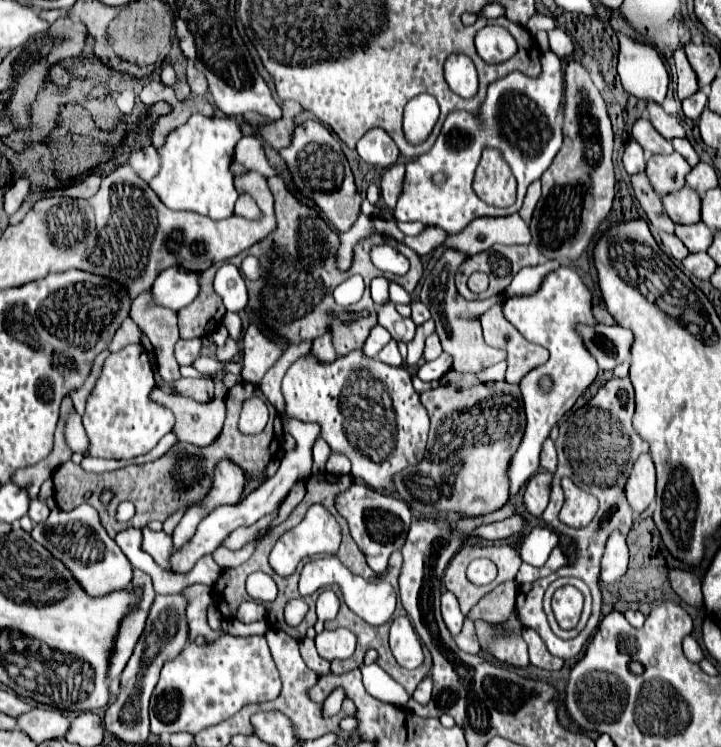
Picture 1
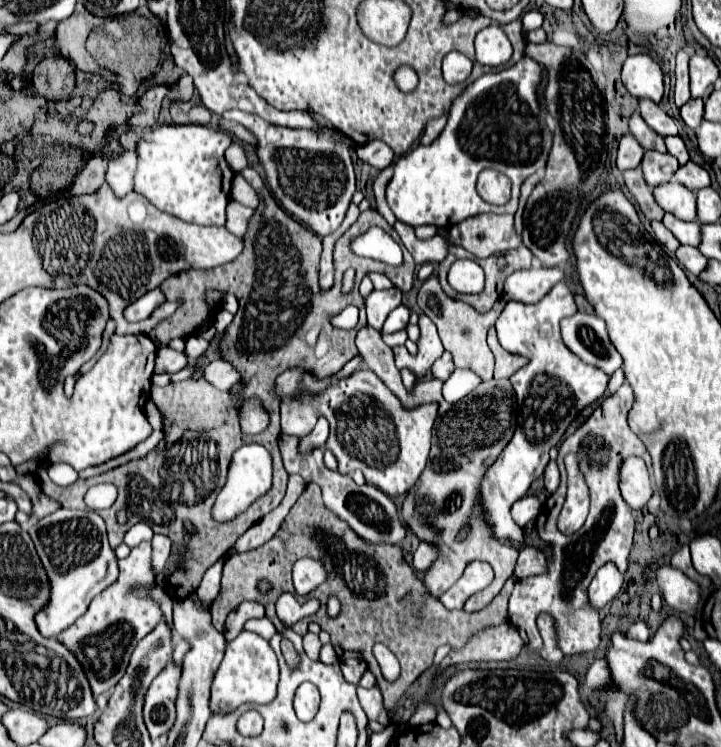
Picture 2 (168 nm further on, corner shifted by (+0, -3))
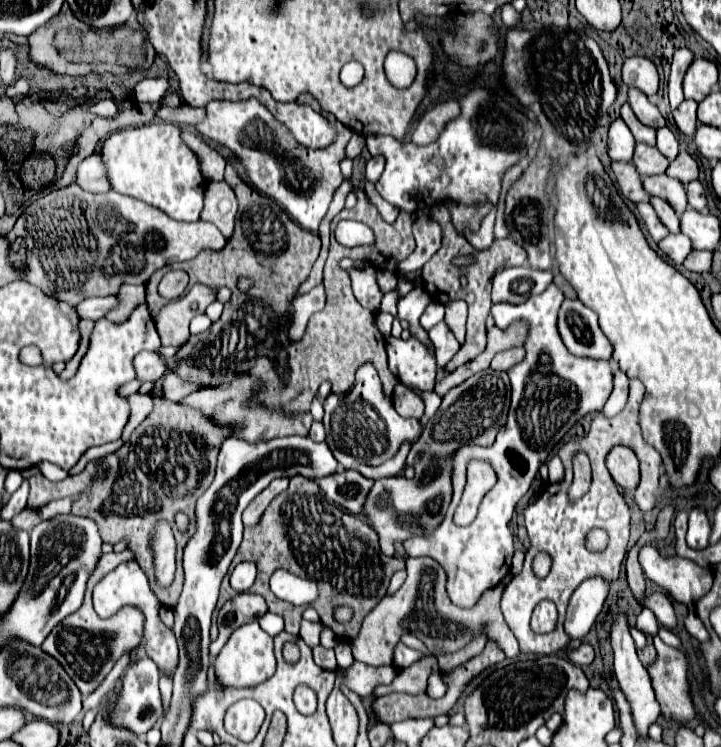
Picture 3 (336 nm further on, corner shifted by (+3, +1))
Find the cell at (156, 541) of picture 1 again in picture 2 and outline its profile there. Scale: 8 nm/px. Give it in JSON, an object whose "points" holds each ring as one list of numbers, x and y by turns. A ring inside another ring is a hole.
{"points":[[141,542,131,550,131,554,119,560,119,578,93,598,89,610,75,620,67,630,57,634,57,640,79,660,93,696,109,692,117,680,125,674,131,652,137,642,147,636,163,618,155,602,143,600,141,596,131,596,131,584,153,584,155,572,151,568,151,542]]}

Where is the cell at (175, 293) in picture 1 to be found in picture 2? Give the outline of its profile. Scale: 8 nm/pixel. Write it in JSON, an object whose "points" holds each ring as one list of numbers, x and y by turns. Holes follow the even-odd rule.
{"points":[[155,288,155,290,151,290,151,292,143,294,143,296,141,296,139,300,135,300,133,304,129,304,129,306,123,310,123,316,125,316,125,320,129,320,129,322,145,320,145,318,153,312,155,304,159,304,159,302,163,302,163,300,165,300,165,296]]}

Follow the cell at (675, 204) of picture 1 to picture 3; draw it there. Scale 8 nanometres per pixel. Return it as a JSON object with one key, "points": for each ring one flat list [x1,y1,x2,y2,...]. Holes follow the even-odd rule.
{"points":[[658,174,658,176,646,176,642,184,650,196,666,200,676,210,676,214,682,214,688,208,686,188,678,180,672,180,666,174]]}

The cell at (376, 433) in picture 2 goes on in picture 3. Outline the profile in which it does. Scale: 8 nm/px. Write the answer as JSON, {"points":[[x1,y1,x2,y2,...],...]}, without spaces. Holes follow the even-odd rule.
{"points":[[366,364,356,372,356,382,348,392,330,394,324,400,324,428,326,444,344,468,358,468,360,464,380,466,394,458,404,442,414,444,424,430,418,418,398,416,392,400,384,396,378,372,372,364]]}

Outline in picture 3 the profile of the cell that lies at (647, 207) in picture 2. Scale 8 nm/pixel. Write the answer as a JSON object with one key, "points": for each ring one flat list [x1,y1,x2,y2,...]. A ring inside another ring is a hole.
{"points":[[612,162,612,172,616,176,622,194,628,200,632,200,634,204,650,202,650,194,642,188,642,178,636,172,636,166,632,162]]}

